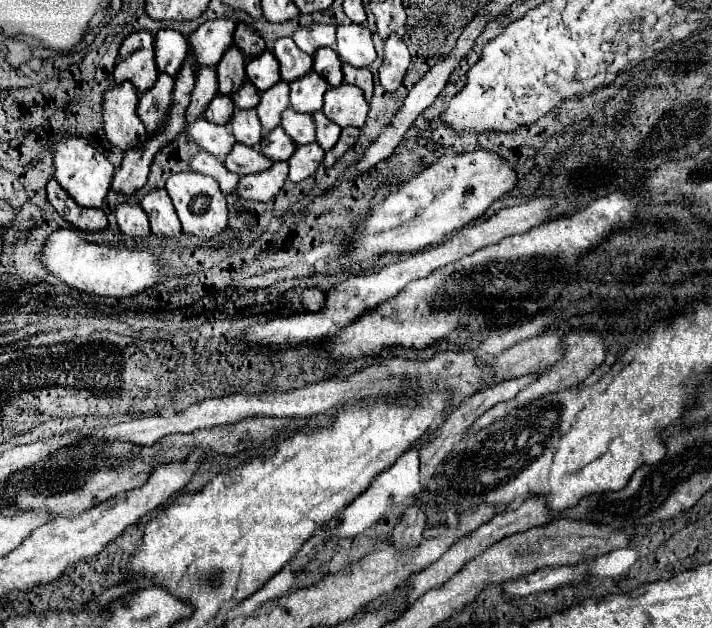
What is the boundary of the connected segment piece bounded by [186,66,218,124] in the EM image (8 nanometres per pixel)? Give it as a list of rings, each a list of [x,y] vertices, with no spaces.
[[[202,66],[196,74],[196,86],[192,92],[192,102],[188,106],[188,124],[202,116],[202,108],[210,104],[210,100],[218,94],[218,76],[214,66]]]

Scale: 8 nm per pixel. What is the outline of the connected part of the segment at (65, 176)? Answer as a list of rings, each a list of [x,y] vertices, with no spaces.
[[[56,136],[54,144],[54,178],[82,206],[100,208],[110,190],[114,166],[82,136]]]

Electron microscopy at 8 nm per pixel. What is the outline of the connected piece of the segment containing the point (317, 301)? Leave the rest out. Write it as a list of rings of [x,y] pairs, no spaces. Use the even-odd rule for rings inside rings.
[[[317,288],[302,292],[302,304],[304,304],[304,308],[310,310],[310,312],[318,312],[318,310],[325,305],[325,301],[326,294]]]

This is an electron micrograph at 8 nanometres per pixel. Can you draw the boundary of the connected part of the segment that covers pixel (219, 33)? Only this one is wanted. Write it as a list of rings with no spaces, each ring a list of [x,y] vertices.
[[[218,18],[204,22],[190,34],[188,44],[196,56],[196,64],[218,64],[222,54],[232,46],[236,22],[232,18]]]

